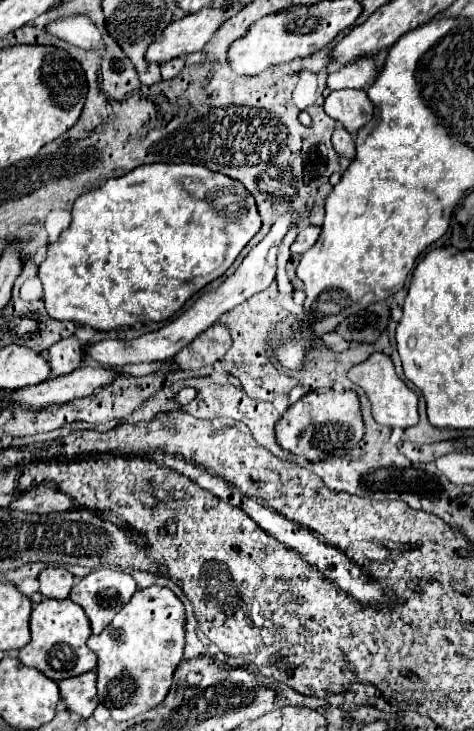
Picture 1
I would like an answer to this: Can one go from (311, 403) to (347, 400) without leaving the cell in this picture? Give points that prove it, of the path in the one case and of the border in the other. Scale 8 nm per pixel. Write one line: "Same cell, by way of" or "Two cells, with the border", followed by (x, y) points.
Same cell, by way of (329, 406)

